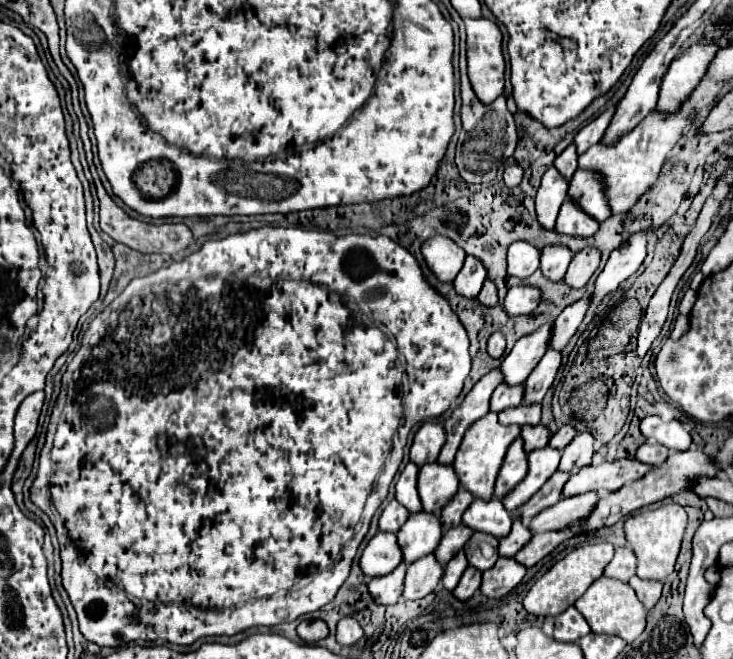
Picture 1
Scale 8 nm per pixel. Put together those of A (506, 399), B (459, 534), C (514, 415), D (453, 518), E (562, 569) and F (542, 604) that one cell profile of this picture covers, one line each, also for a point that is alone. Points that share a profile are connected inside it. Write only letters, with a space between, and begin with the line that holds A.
A
B
C
D
E F

